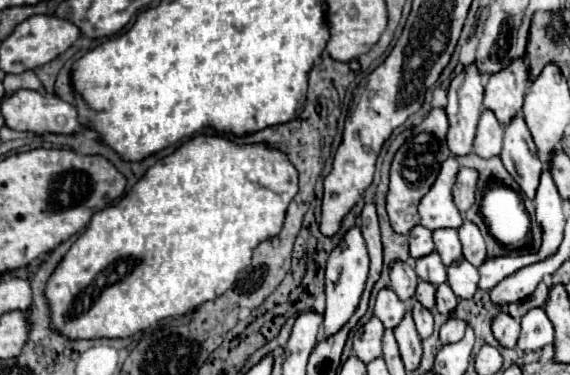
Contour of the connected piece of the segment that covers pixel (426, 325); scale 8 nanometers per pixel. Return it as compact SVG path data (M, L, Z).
M418 300L412 302L412 312L414 312L414 322L416 322L416 330L418 330L420 338L428 338L434 330L432 312L428 308L424 308Z

